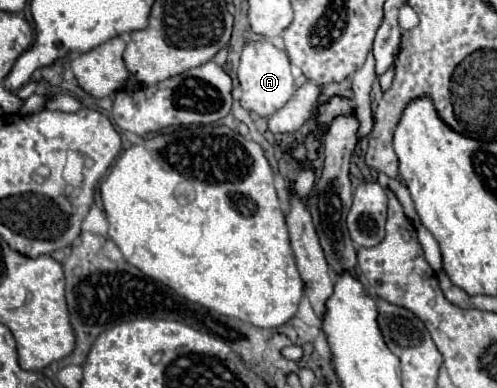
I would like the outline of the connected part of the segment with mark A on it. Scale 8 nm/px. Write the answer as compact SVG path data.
M252 31L258 39L248 39L248 43L244 45L242 57L240 57L240 65L238 65L238 81L240 81L240 89L242 89L242 97L240 97L240 105L260 117L268 117L274 111L278 111L280 107L284 107L290 97L294 95L294 77L290 71L290 59L286 55L286 51L277 49L276 43L268 41L263 35L258 35L256 31Z

